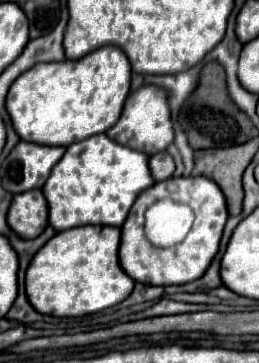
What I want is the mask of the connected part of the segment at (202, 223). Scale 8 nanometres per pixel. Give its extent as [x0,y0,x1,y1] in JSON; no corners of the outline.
[118,177,228,285]

